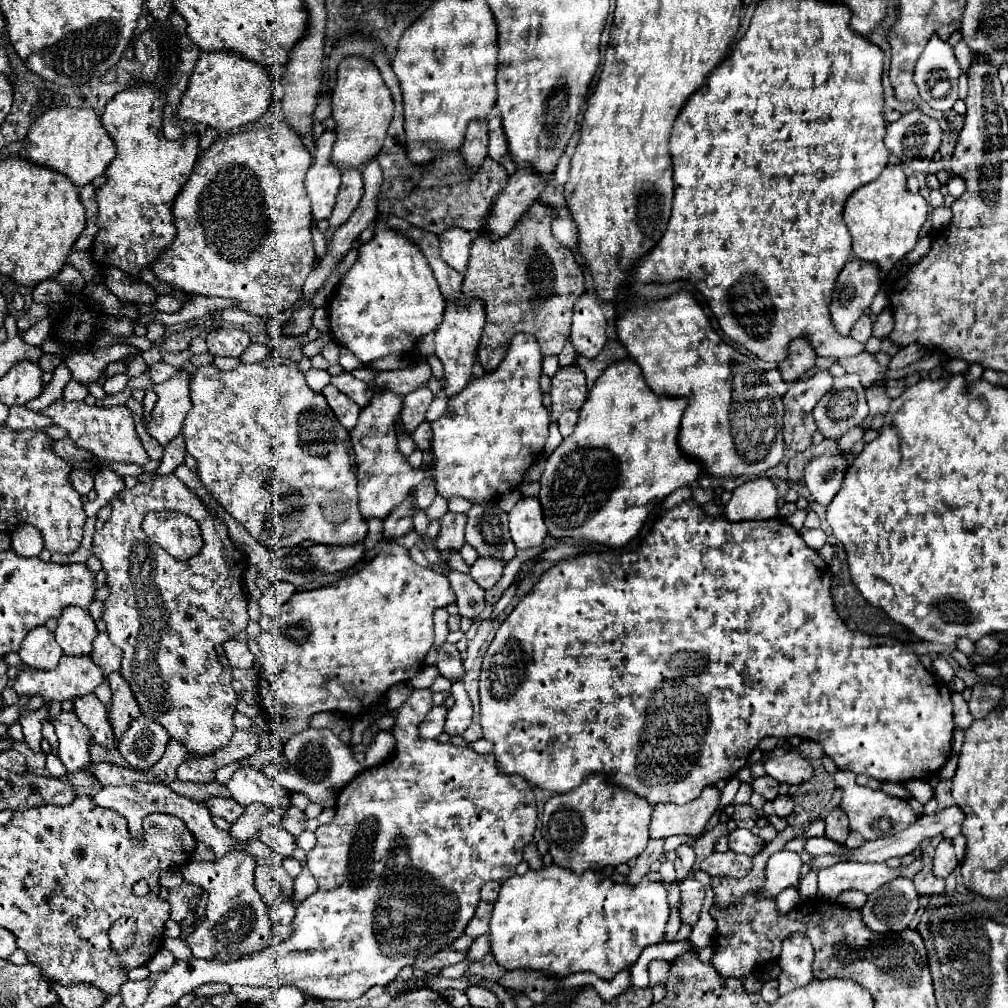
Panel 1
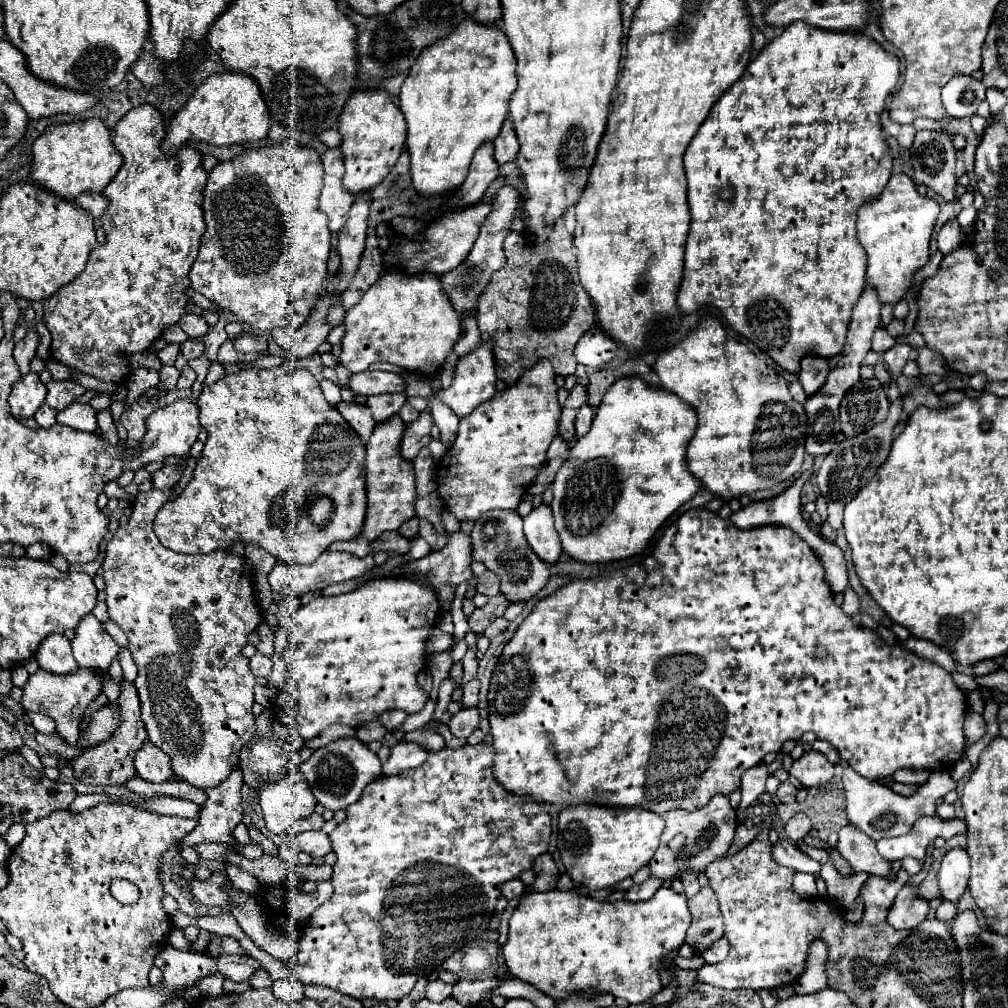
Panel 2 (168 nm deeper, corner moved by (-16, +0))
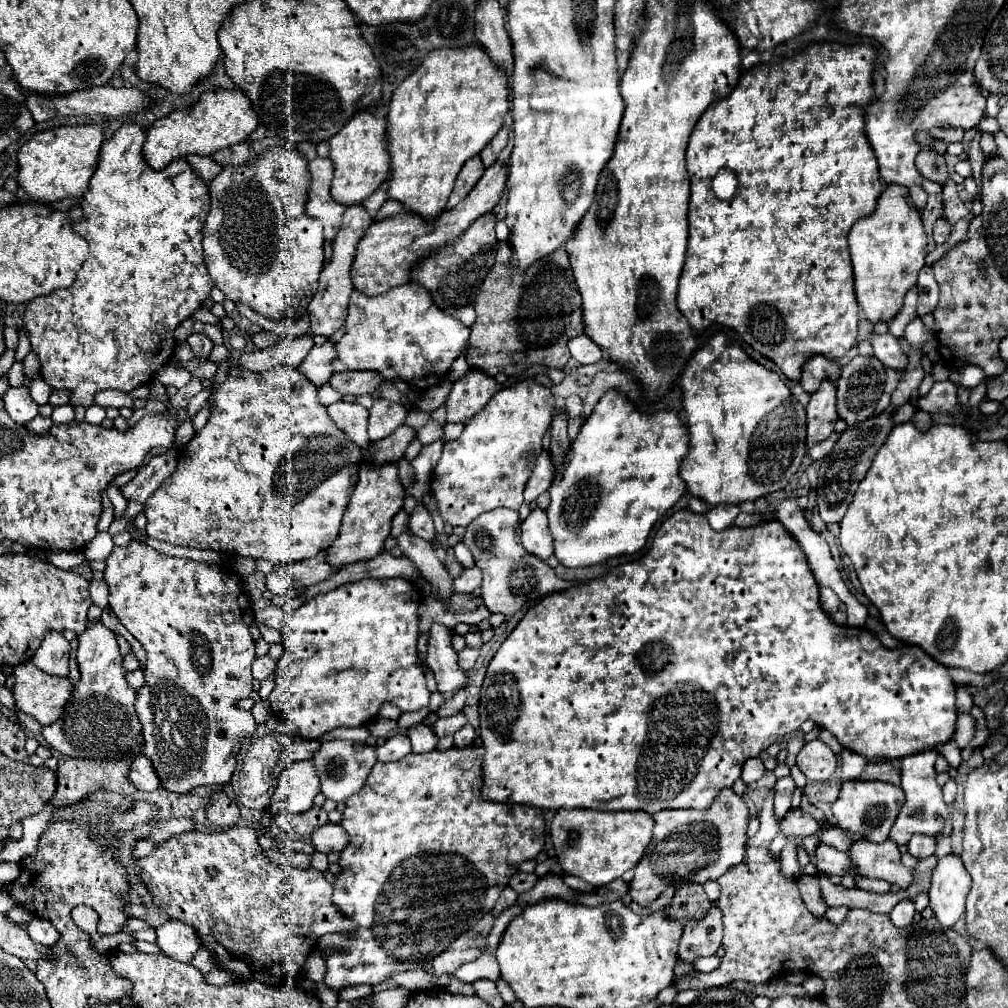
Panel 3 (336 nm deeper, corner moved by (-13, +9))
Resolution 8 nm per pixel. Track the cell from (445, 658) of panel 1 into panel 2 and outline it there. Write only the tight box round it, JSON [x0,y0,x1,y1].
[462,679,480,707]

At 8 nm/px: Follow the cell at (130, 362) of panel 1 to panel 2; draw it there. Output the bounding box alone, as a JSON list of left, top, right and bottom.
[160,365,178,391]

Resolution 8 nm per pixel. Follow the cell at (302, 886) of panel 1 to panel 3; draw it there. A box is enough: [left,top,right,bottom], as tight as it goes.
[135,826,357,988]

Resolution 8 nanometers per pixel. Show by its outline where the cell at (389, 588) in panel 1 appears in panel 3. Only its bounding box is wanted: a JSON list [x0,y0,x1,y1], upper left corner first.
[271,578,429,740]

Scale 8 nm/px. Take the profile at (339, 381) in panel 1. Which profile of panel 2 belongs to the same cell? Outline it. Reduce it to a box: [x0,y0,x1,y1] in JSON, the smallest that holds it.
[366,393,406,423]

